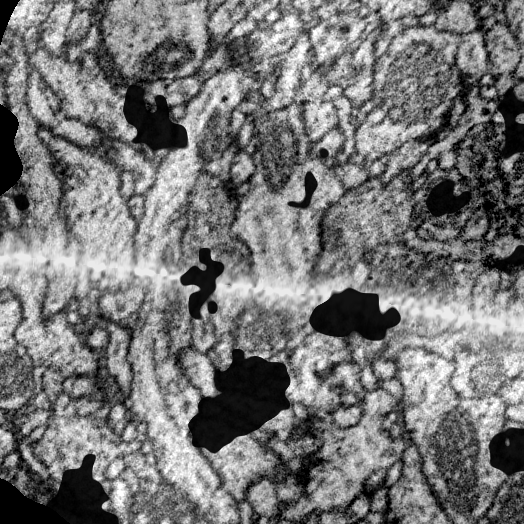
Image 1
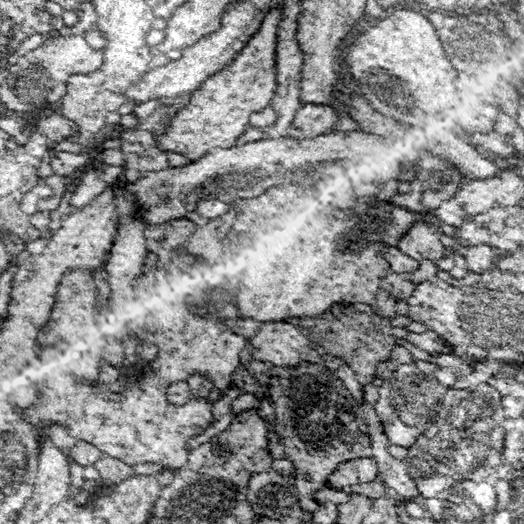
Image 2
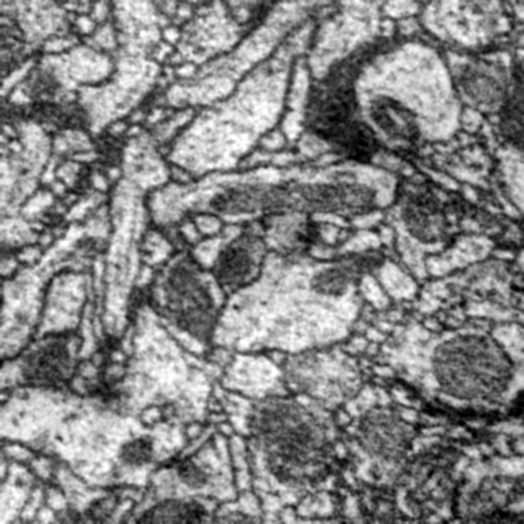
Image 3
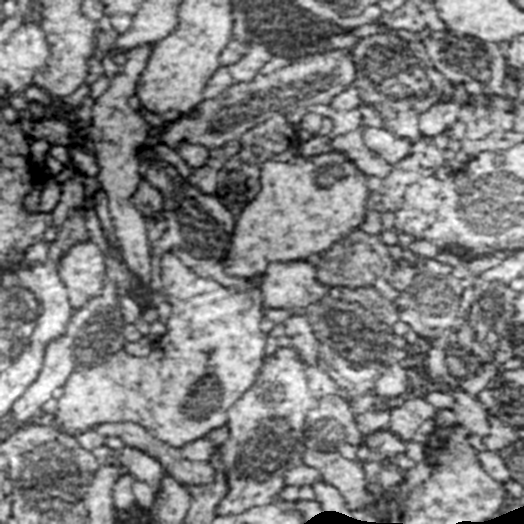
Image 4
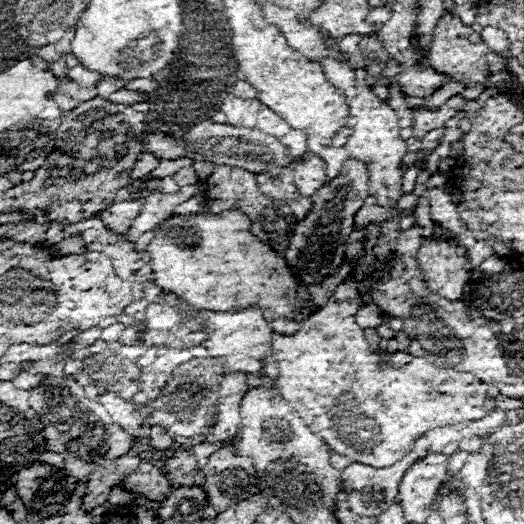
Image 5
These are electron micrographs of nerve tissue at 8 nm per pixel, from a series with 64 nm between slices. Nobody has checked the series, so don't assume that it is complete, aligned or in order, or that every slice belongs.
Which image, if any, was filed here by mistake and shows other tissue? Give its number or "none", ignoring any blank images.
none

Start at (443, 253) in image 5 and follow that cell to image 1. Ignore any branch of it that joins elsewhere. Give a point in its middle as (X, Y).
(239, 457)

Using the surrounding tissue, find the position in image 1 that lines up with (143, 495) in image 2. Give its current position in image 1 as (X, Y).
(418, 487)

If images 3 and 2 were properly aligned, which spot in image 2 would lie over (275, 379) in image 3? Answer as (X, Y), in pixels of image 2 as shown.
(302, 346)

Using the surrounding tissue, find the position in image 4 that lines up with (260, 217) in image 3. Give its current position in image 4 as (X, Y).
(243, 134)

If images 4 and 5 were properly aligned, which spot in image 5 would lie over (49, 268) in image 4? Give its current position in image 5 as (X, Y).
(473, 265)

